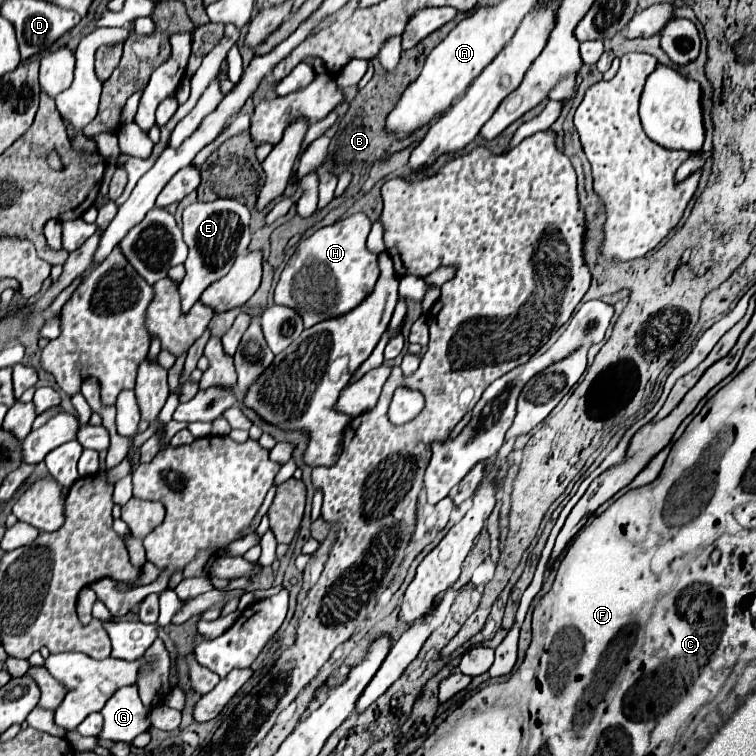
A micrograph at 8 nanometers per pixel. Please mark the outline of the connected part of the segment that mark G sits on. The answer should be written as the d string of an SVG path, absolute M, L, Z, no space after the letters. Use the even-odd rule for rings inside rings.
M137 684L119 688L103 706L103 732L101 738L115 742L131 742L135 736L147 732L149 708L143 706L139 698Z

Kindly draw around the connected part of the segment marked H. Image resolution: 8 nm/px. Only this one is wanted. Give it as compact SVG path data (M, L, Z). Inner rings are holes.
M353 214L303 238L275 286L275 304L297 308L305 328L353 310L373 290L379 278L377 256L365 246L369 230L369 218L365 214Z

